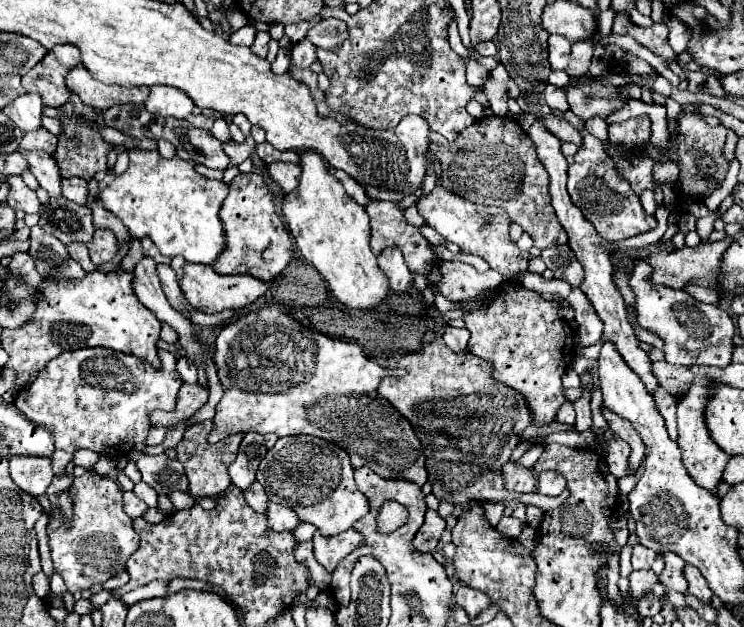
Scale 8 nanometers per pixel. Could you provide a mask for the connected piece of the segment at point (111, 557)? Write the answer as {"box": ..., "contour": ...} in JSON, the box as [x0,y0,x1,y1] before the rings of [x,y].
{"box":[47,467,139,589],"contour":[[[75,467],[73,485],[69,487],[73,497],[73,517],[63,519],[57,503],[57,495],[51,495],[55,505],[53,519],[47,525],[51,543],[51,557],[55,571],[65,579],[67,589],[91,589],[95,583],[105,583],[109,577],[125,571],[125,563],[133,551],[137,551],[139,537],[131,527],[131,519],[123,511],[121,489],[111,477],[97,475],[93,469]]]}

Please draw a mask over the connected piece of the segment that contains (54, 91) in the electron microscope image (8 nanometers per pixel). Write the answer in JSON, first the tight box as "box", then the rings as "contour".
{"box":[23,45,79,109],"contour":[[[57,45],[27,75],[23,75],[23,87],[41,93],[43,103],[57,109],[71,95],[65,85],[65,71],[73,65],[79,65],[79,49],[75,45]]]}

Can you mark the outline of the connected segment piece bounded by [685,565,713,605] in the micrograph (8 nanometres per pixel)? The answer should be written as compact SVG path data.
M687 565L687 567L685 567L685 577L687 577L687 581L689 581L689 593L695 595L701 603L711 605L713 591L709 589L705 577L701 577L699 569L691 569L691 565Z

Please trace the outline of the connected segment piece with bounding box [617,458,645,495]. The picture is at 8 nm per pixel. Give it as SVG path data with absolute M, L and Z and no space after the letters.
M643 458L636 475L625 476L617 480L620 494L628 495L635 488L637 481L641 478L645 469L644 462L645 458Z

